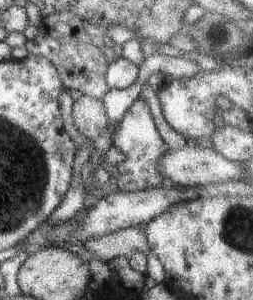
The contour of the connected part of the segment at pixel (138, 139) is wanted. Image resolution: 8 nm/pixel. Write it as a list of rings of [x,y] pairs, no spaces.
[[[132,102],[132,105],[124,112],[122,119],[117,123],[116,131],[111,135],[111,145],[117,147],[124,155],[124,159],[117,163],[119,175],[116,177],[115,189],[135,192],[165,184],[164,178],[157,170],[156,162],[169,148],[154,128],[154,121],[148,113],[148,107],[140,107],[140,103]]]

